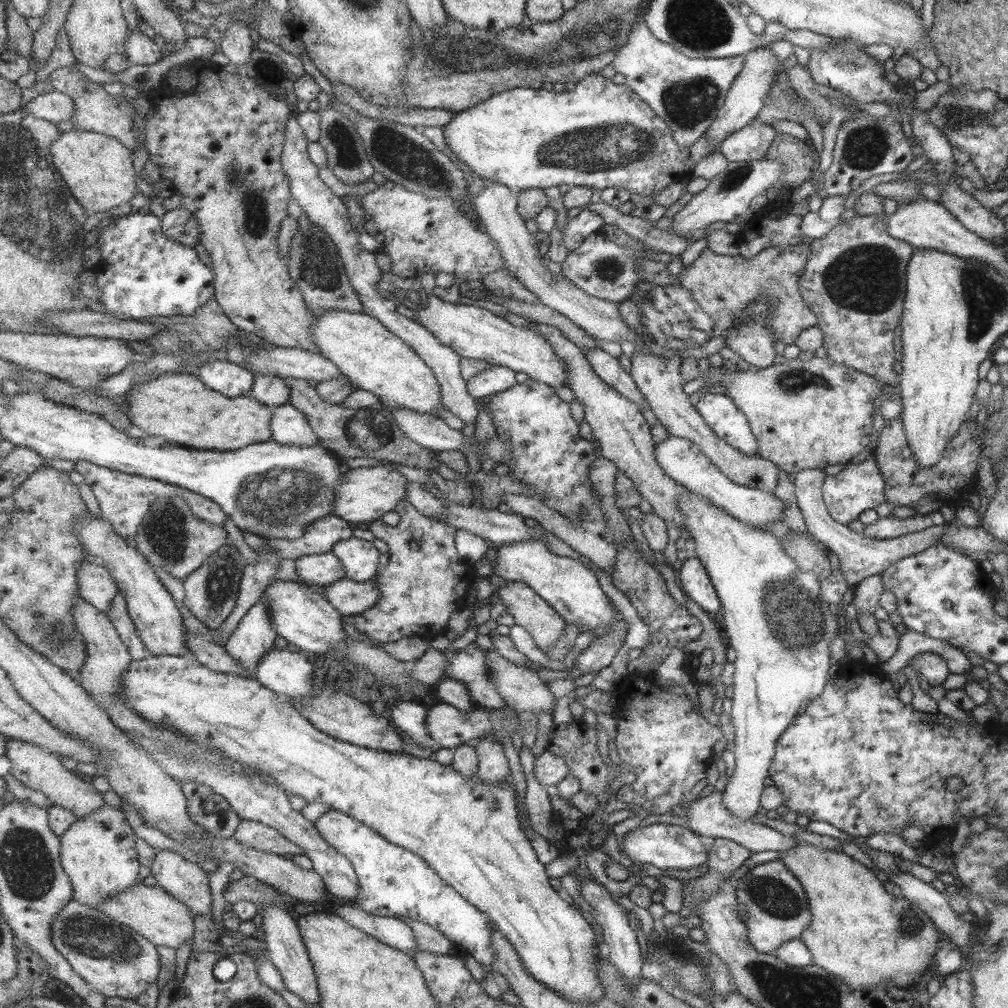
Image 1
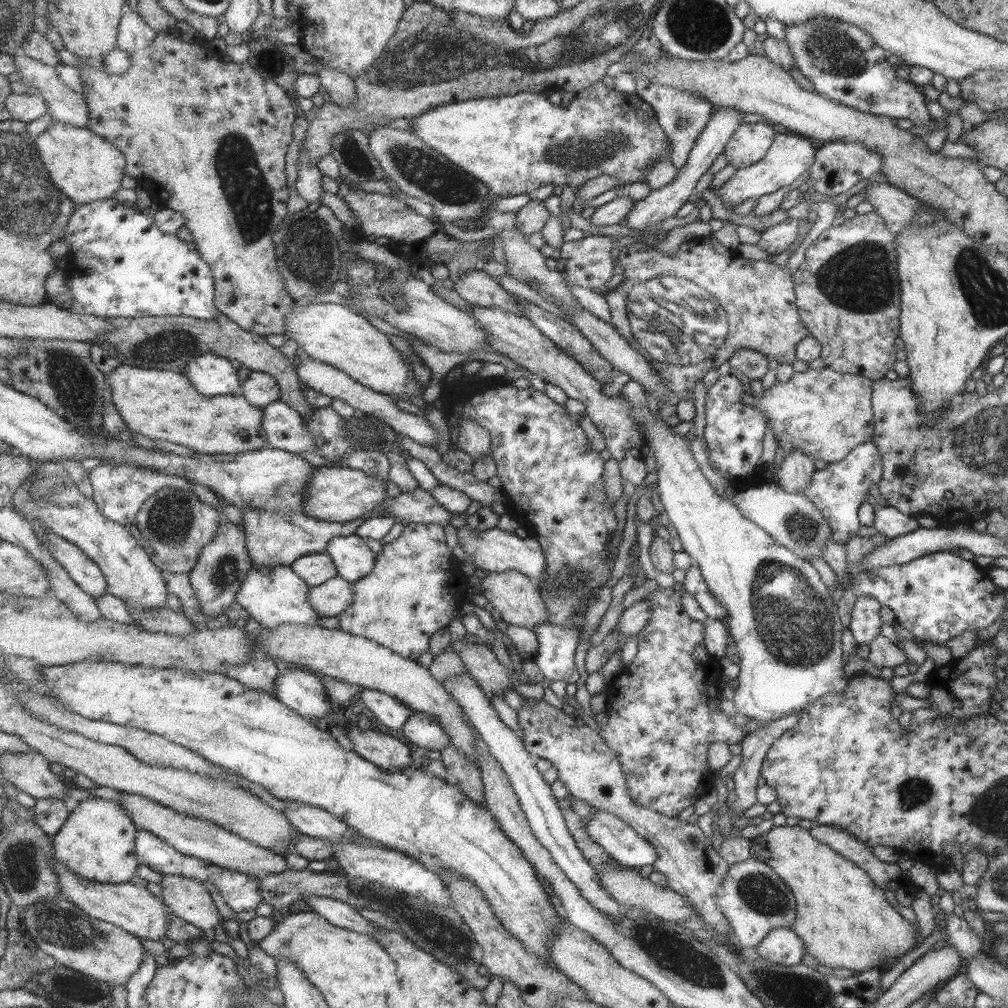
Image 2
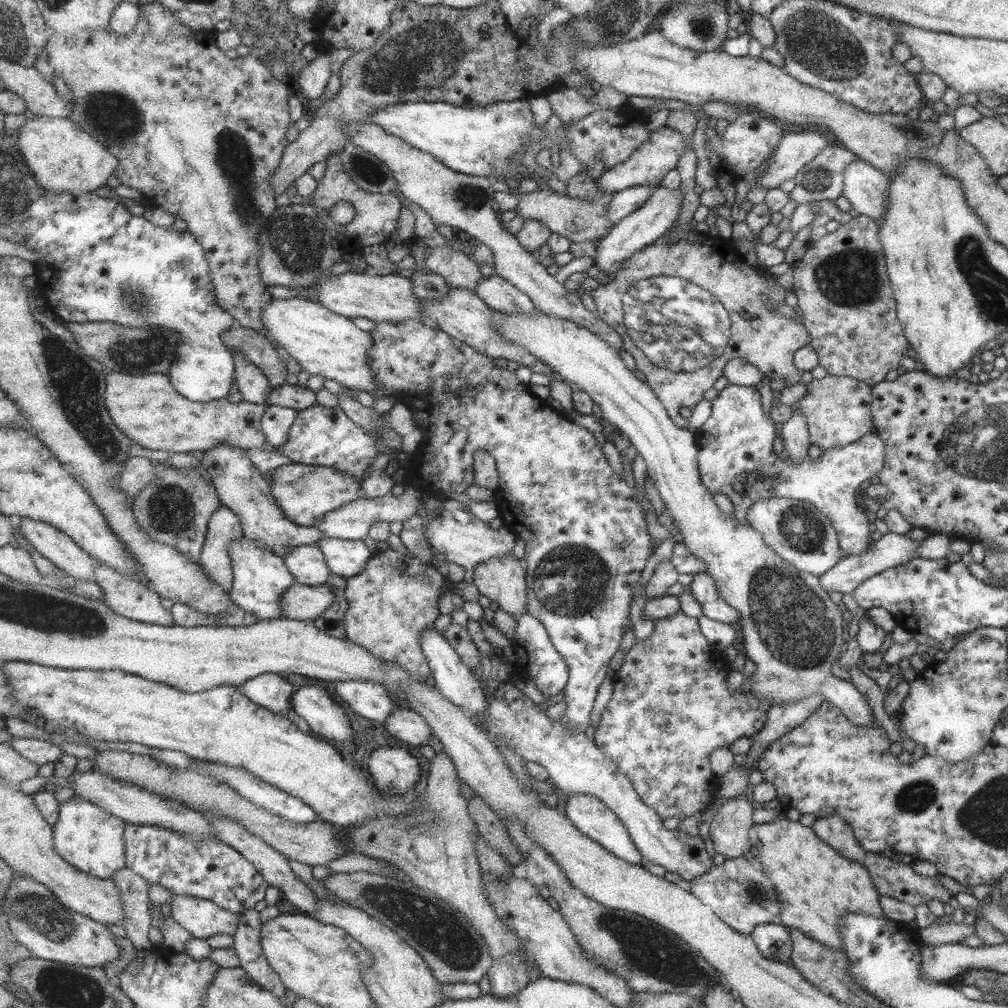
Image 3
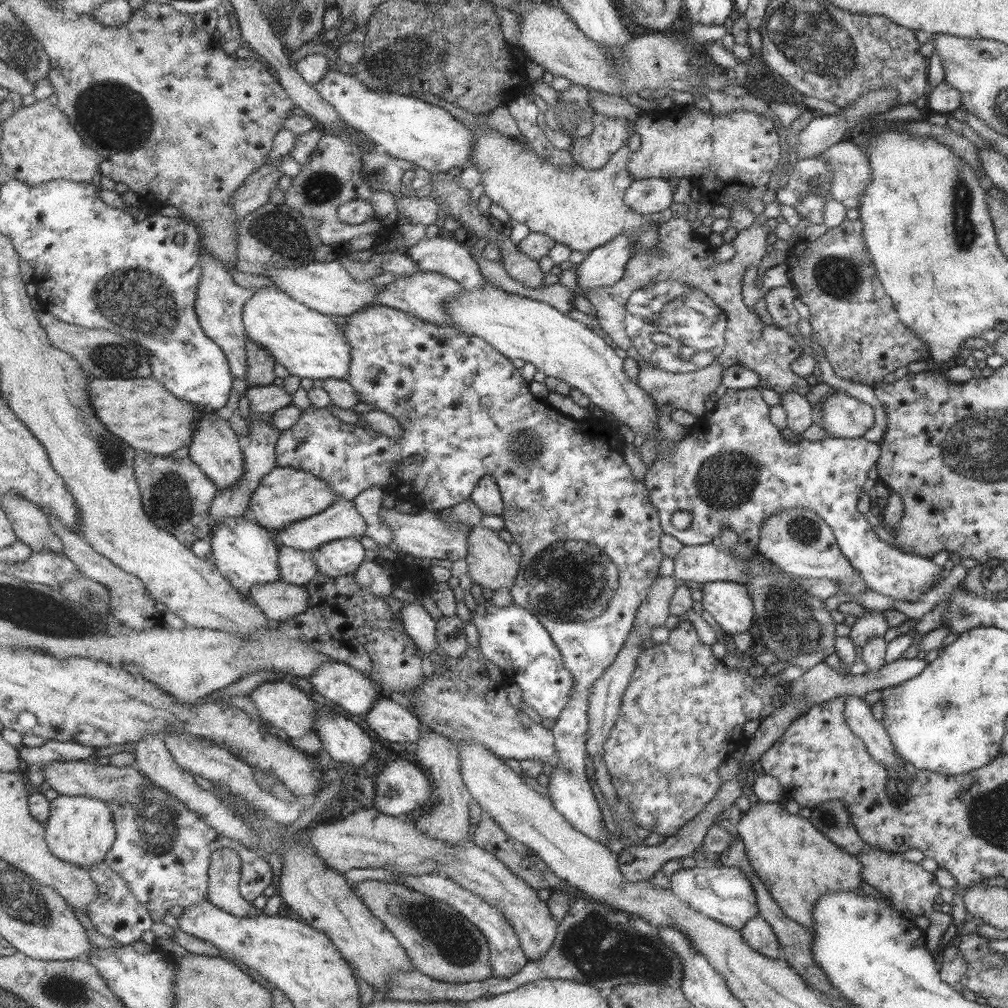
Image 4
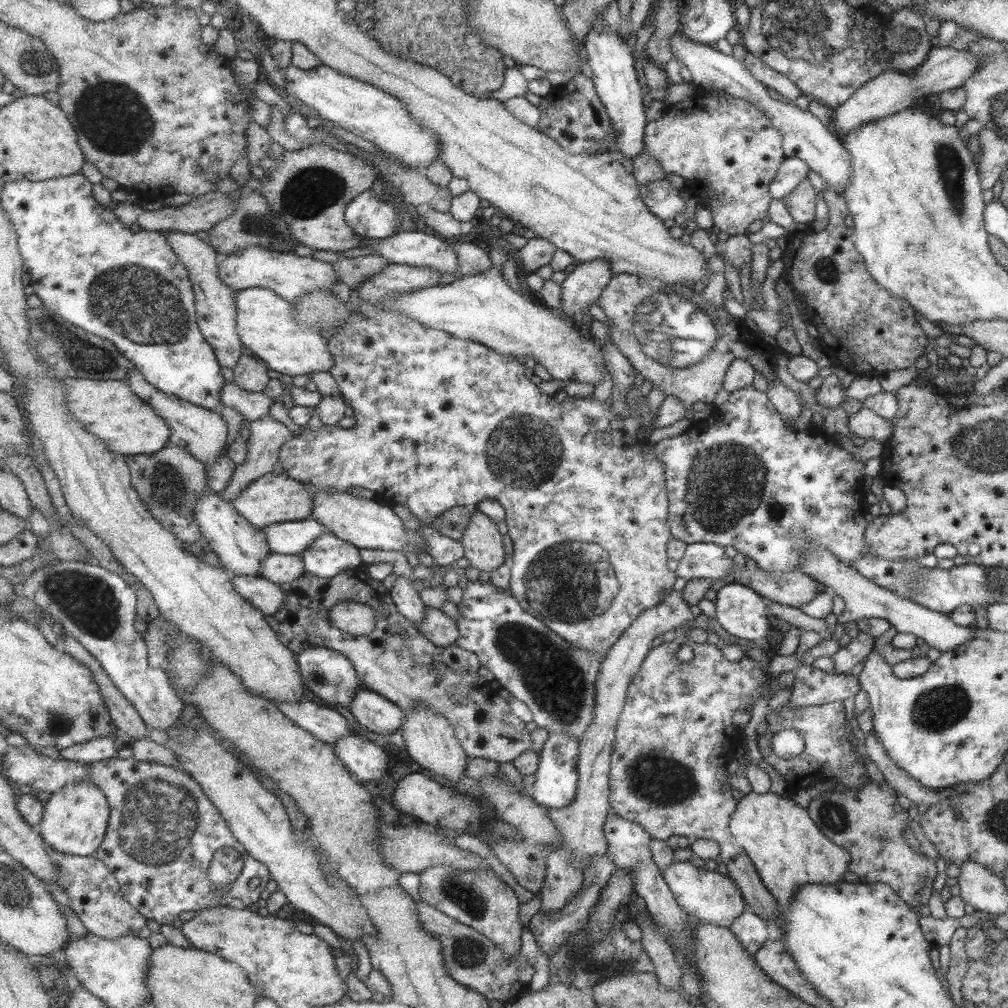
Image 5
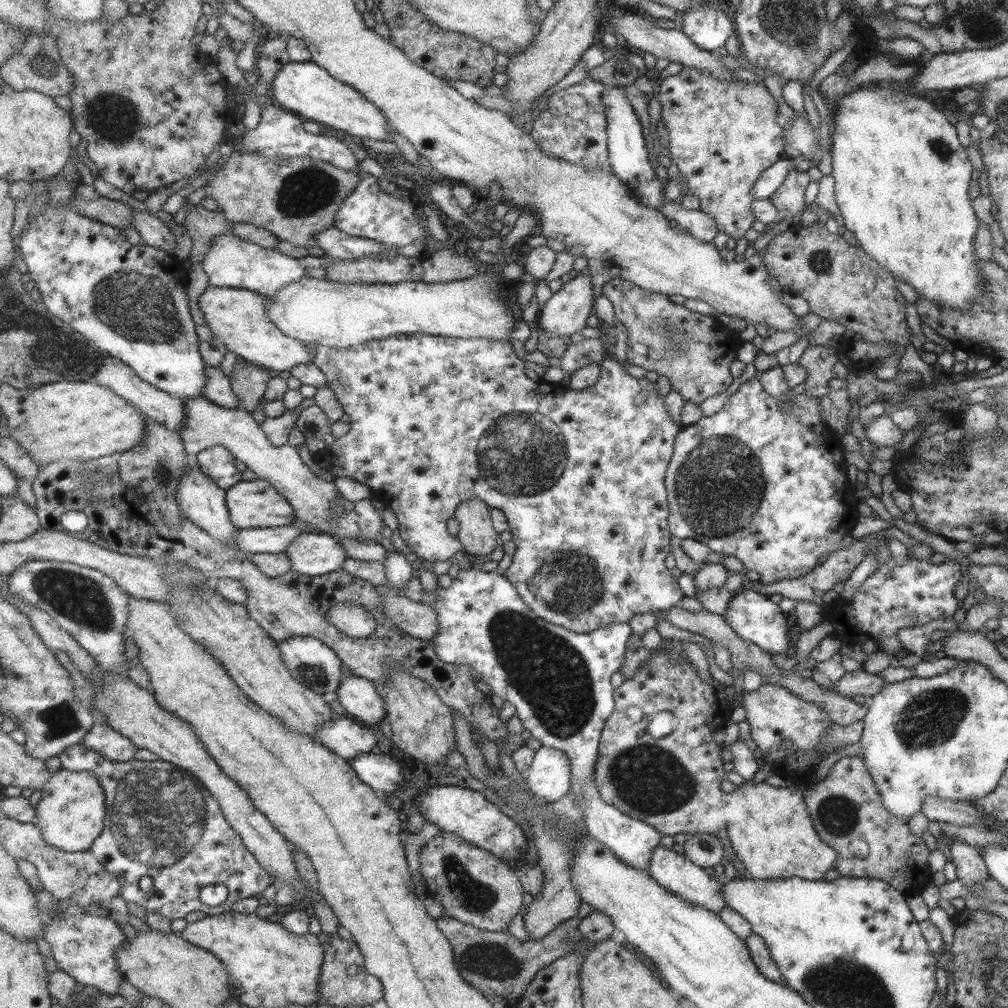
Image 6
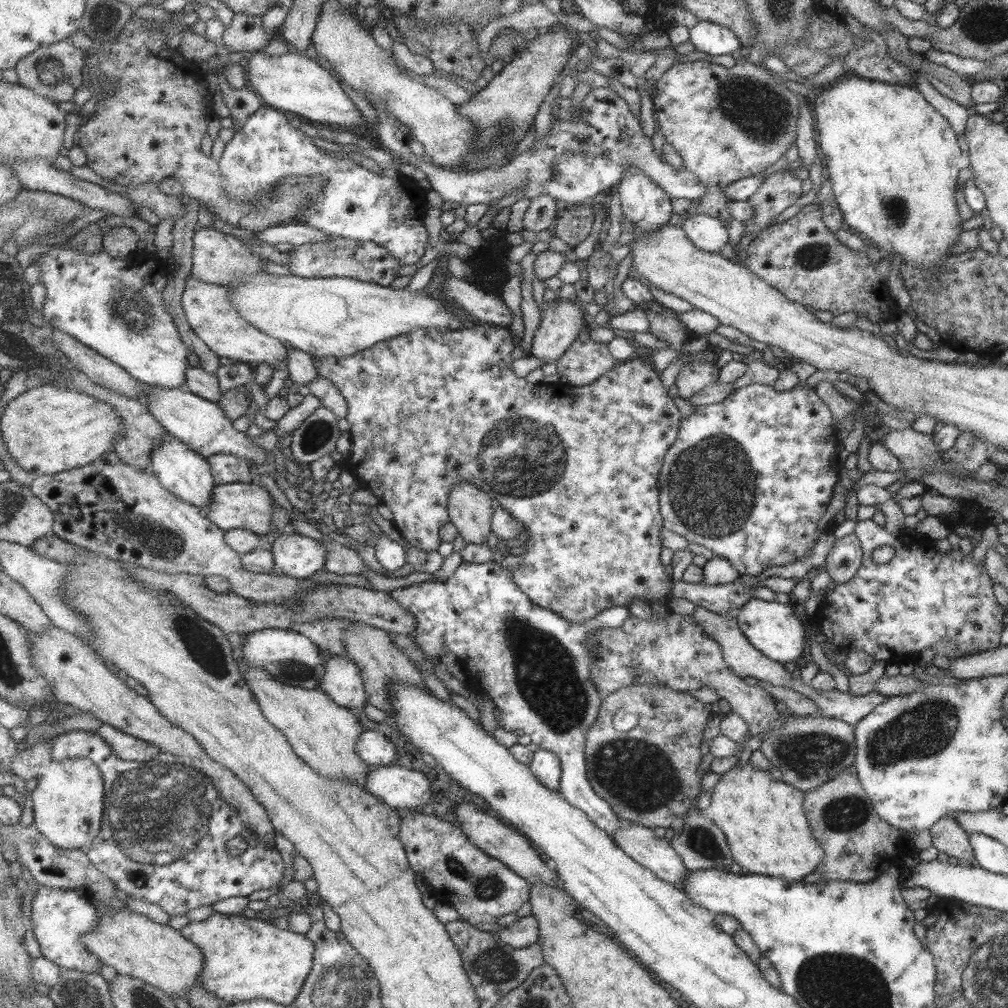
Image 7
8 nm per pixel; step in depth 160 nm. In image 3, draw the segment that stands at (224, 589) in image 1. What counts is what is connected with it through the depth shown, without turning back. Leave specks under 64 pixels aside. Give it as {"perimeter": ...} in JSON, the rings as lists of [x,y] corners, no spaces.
{"perimeter":[[[221,505],[208,524],[208,535],[204,544],[200,563],[205,572],[227,592],[234,585],[233,559],[230,544],[244,536],[241,517],[228,506]]]}

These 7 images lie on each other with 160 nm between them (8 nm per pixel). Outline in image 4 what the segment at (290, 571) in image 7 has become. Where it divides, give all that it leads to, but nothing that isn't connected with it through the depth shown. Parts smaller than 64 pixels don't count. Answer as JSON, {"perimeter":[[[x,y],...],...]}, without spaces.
{"perimeter":[[[357,537],[335,539],[312,551],[314,562],[327,576],[354,574],[365,562],[366,549]]]}

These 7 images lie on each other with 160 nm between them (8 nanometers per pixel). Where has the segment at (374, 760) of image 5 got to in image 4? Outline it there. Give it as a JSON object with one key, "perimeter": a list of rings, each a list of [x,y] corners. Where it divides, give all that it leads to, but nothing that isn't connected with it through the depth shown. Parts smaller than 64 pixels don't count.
{"perimeter":[[[320,707],[316,715],[318,738],[331,759],[351,764],[355,768],[361,768],[373,759],[371,755],[375,752],[375,744],[371,736],[367,736],[367,732],[350,720],[346,713],[339,713],[338,718],[332,719],[330,711]]]}

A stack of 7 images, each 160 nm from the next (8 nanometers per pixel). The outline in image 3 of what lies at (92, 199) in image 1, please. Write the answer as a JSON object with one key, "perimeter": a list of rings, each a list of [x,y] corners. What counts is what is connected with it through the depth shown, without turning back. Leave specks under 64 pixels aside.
{"perimeter":[[[36,115],[33,119],[26,119],[16,144],[37,184],[53,194],[69,192],[73,196],[81,196],[87,192],[93,193],[105,186],[119,168],[117,156],[69,117]]]}

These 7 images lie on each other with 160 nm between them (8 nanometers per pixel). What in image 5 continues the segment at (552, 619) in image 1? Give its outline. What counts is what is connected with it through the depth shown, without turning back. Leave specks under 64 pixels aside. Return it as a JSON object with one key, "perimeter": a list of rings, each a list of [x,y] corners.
{"perimeter":[[[473,508],[470,525],[461,541],[471,567],[490,572],[505,564],[503,534],[499,532],[496,521],[484,512]]]}

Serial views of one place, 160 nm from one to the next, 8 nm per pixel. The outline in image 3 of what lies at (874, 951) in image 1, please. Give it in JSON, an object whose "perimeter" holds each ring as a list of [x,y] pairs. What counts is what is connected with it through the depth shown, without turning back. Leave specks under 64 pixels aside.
{"perimeter":[[[783,817],[766,823],[753,823],[742,856],[772,881],[780,903],[777,922],[800,930],[823,946],[841,950],[838,924],[845,913],[865,913],[878,919],[889,919],[884,918],[881,912],[875,882],[864,865],[842,857],[798,820]]]}

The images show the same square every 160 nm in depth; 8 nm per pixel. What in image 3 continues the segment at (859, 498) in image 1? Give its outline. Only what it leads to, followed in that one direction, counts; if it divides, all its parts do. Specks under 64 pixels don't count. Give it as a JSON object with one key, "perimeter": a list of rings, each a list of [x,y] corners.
{"perimeter":[[[728,383],[709,404],[711,411],[708,419],[693,432],[696,444],[699,446],[696,454],[697,472],[700,473],[701,484],[711,497],[719,492],[729,498],[733,506],[732,517],[737,524],[748,524],[746,520],[748,509],[762,498],[792,498],[810,502],[827,517],[836,530],[838,547],[843,556],[861,554],[864,550],[868,550],[868,546],[872,546],[873,538],[869,536],[867,518],[855,506],[855,492],[861,482],[875,476],[884,466],[884,441],[880,437],[869,432],[845,446],[822,451],[817,459],[805,455],[798,463],[792,463],[791,459],[775,454],[771,449],[775,440],[775,426],[771,424],[770,418],[765,418],[763,408],[759,404],[759,391],[755,390],[755,387]]]}

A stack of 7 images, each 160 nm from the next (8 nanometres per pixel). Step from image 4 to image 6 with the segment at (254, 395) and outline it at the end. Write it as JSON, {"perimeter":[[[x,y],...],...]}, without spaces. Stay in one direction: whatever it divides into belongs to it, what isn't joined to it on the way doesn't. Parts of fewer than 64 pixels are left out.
{"perimeter":[[[207,367],[206,375],[204,396],[223,408],[239,409],[240,404],[232,387],[231,376],[223,374],[220,367]]]}

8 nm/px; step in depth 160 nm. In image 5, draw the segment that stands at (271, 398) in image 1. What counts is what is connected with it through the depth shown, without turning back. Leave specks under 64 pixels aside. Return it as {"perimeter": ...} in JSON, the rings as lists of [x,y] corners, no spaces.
{"perimeter":[[[162,231],[162,234],[187,266],[196,294],[196,311],[201,332],[212,344],[219,364],[233,369],[236,362],[245,354],[246,348],[236,329],[236,291],[225,285],[219,277],[219,264],[222,257],[205,239],[199,240],[195,234],[179,231]]]}

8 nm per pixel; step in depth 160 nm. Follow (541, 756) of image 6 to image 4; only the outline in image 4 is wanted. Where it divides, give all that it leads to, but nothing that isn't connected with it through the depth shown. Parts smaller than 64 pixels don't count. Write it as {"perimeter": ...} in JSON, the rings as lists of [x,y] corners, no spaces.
{"perimeter":[[[369,305],[361,308],[348,316],[347,322],[342,326],[342,331],[351,347],[351,366],[347,380],[354,386],[358,392],[360,400],[365,404],[373,406],[373,410],[383,411],[390,417],[393,417],[402,427],[402,435],[398,439],[393,436],[385,436],[385,432],[377,432],[369,427],[362,428],[355,424],[342,422],[333,417],[328,409],[317,409],[313,404],[301,411],[301,419],[293,428],[282,431],[279,439],[276,455],[278,464],[283,467],[293,467],[305,472],[312,472],[321,480],[324,480],[334,490],[337,498],[347,501],[354,501],[363,491],[369,490],[373,486],[381,486],[385,490],[396,496],[396,500],[412,502],[420,510],[439,510],[450,509],[466,500],[472,498],[473,491],[479,486],[485,476],[494,476],[495,482],[499,485],[503,497],[503,530],[508,530],[512,535],[513,542],[516,542],[522,551],[520,561],[520,571],[515,579],[515,587],[509,590],[513,598],[513,603],[525,608],[535,614],[541,624],[547,629],[553,644],[556,644],[557,652],[564,662],[564,667],[573,677],[573,688],[571,688],[568,702],[561,715],[556,718],[552,726],[553,751],[557,755],[558,766],[553,768],[548,784],[548,799],[552,801],[553,808],[560,812],[560,815],[572,825],[574,829],[584,833],[585,836],[592,838],[606,846],[606,833],[604,832],[601,813],[591,786],[585,777],[585,752],[587,750],[587,732],[588,732],[588,692],[593,686],[593,682],[603,676],[605,668],[616,659],[617,652],[621,650],[621,644],[625,642],[627,634],[633,627],[633,618],[637,612],[637,606],[645,600],[649,587],[659,578],[659,562],[663,554],[659,552],[659,536],[663,531],[660,524],[658,510],[650,501],[648,490],[637,482],[627,464],[623,460],[607,460],[609,456],[605,454],[621,454],[619,450],[583,450],[585,444],[589,444],[589,438],[599,438],[601,434],[591,434],[587,436],[587,426],[589,430],[603,430],[602,422],[597,422],[596,418],[590,417],[582,420],[571,420],[565,416],[559,416],[557,422],[553,422],[553,410],[545,408],[539,398],[531,394],[529,381],[523,378],[521,367],[513,366],[513,362],[507,356],[503,356],[492,344],[483,340],[479,336],[466,334],[458,327],[436,325],[421,320],[408,312],[403,312],[396,308],[389,308],[383,305]]]}

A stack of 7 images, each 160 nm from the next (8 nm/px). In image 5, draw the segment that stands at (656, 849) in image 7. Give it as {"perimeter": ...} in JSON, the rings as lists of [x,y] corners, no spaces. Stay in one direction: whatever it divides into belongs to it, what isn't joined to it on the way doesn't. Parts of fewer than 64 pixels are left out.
{"perimeter":[[[674,861],[662,871],[662,874],[673,898],[680,905],[681,912],[687,913],[691,919],[728,927],[744,910],[741,890],[737,889],[735,881],[721,869],[709,871],[703,867],[695,867],[687,861]]]}

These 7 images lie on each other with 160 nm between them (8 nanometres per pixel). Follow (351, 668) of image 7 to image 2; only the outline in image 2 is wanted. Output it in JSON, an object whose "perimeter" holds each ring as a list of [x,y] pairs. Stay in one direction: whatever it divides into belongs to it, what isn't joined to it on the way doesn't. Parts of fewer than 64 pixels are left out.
{"perimeter":[[[414,712],[402,728],[402,733],[408,741],[429,751],[451,746],[451,737],[441,723],[425,712]]]}

